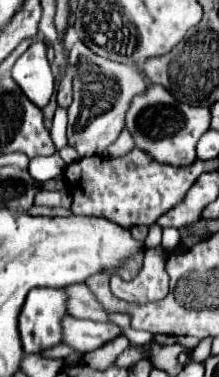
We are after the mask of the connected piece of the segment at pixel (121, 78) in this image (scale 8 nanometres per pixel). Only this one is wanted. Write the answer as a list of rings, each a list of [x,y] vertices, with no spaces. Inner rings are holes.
[[[76,41],[70,47],[70,55],[68,55],[68,63],[72,65],[72,69],[76,71],[74,75],[74,101],[68,107],[68,145],[72,145],[78,155],[102,155],[104,149],[114,143],[120,135],[120,131],[124,129],[124,113],[126,107],[130,105],[130,99],[138,93],[142,93],[146,89],[146,81],[142,79],[142,75],[138,75],[138,71],[134,71],[134,65],[122,65],[122,63],[114,63],[108,59],[102,59],[98,55],[94,55],[82,41]]]

